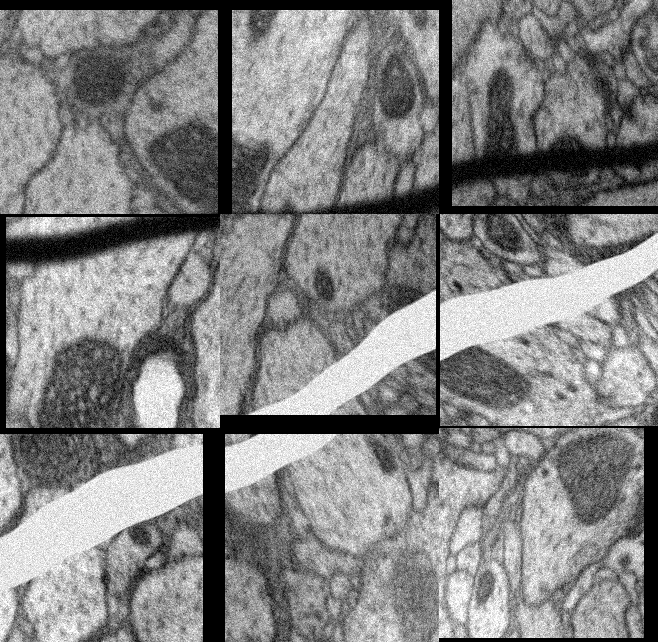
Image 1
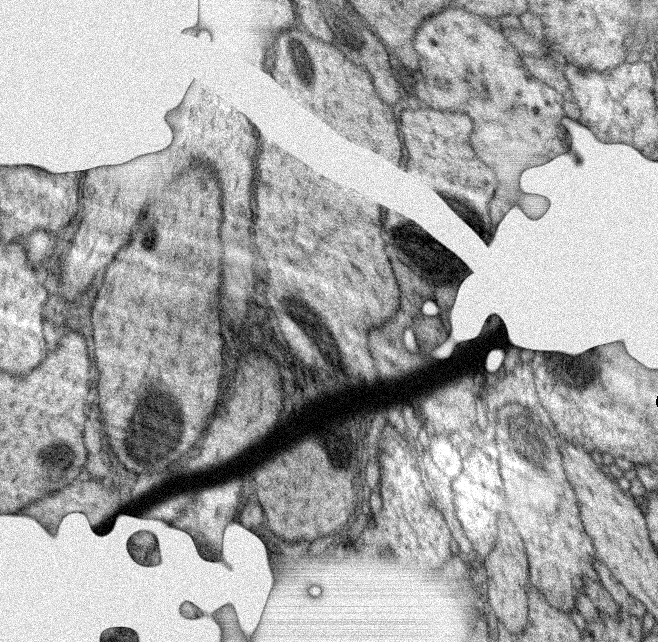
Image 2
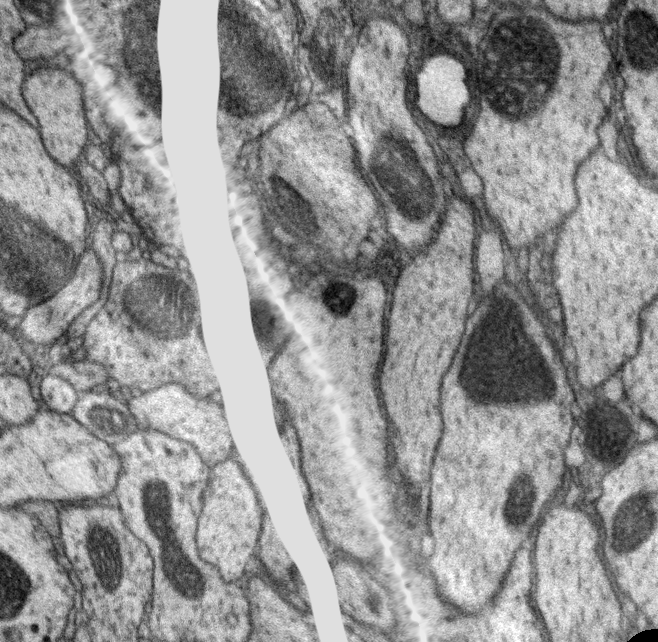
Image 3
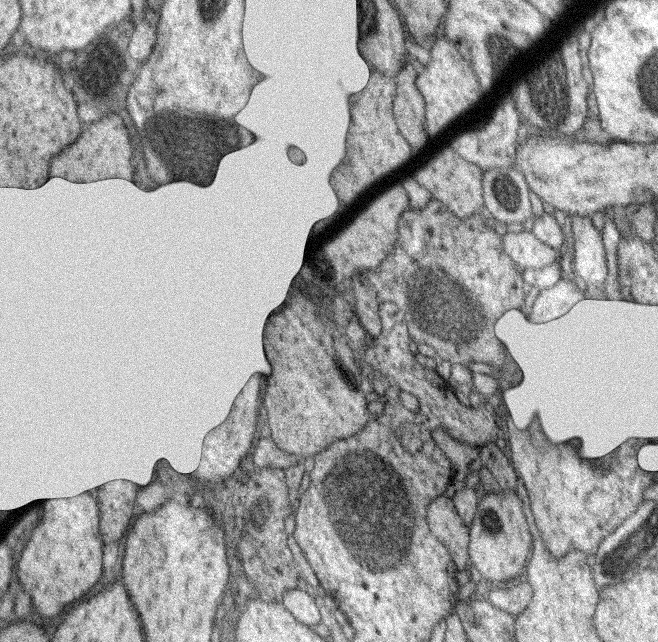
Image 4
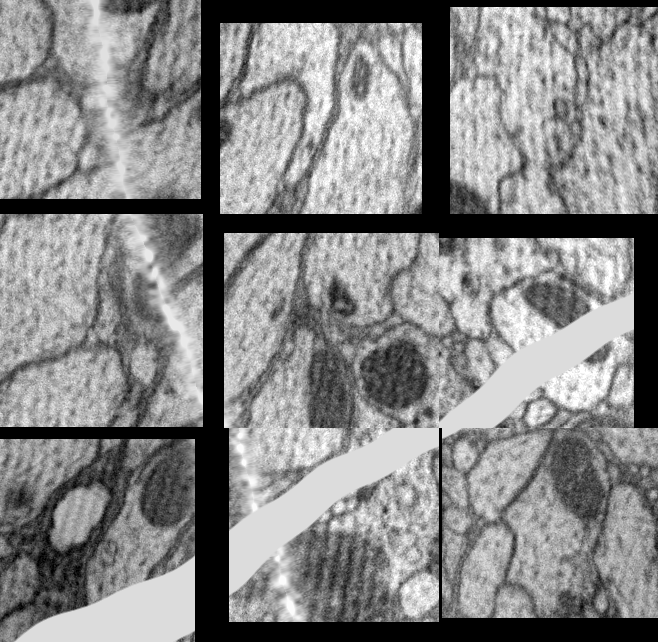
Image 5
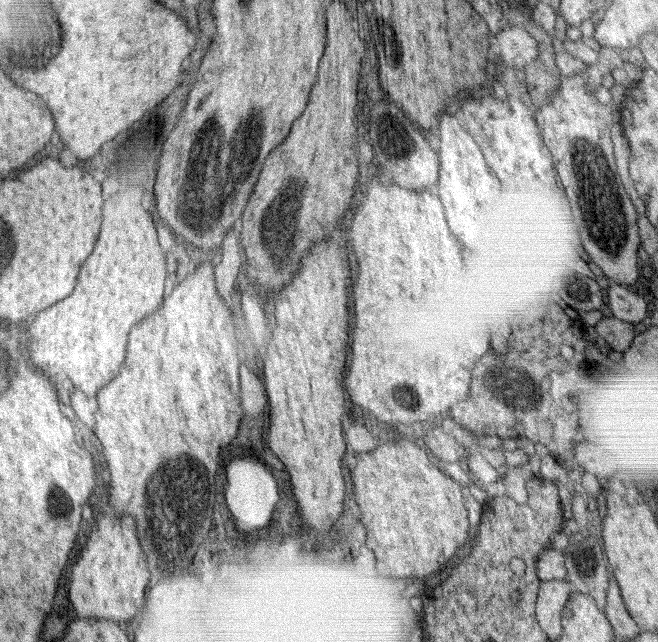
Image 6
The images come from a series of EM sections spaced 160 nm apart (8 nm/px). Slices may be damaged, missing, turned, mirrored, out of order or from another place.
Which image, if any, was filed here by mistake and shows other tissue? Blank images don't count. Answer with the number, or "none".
none

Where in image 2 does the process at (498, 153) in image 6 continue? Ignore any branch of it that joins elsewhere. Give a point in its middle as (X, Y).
(471, 73)

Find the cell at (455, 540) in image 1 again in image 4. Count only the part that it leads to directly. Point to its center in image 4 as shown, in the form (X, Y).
(460, 454)

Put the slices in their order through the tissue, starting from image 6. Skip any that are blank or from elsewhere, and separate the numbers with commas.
6, 1, 4, 3, 5, 2

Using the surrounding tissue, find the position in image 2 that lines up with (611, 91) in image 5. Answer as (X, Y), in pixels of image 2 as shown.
(606, 120)

